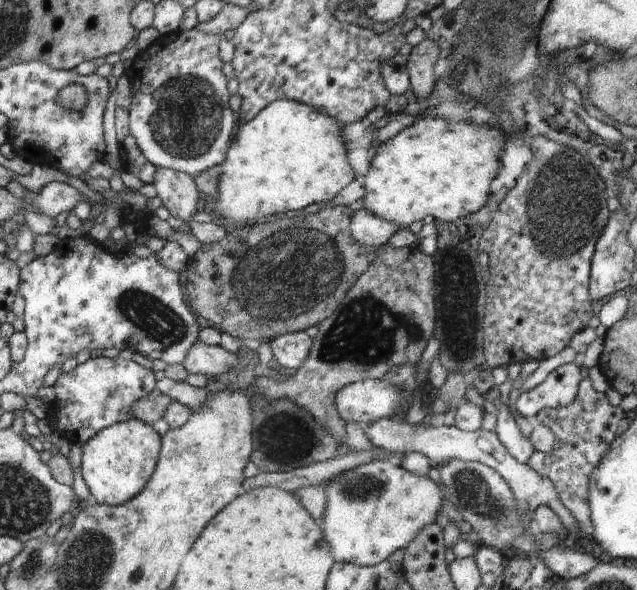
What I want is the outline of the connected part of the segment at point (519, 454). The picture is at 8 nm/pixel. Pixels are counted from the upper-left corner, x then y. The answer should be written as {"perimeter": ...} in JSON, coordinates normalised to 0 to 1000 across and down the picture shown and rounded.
{"perimeter":[[[807,675],[799,685],[790,685],[790,695],[782,700],[780,724],[776,736],[804,776],[815,785],[832,786],[834,773],[840,759],[832,753],[829,742],[818,734],[816,724],[808,712],[810,697],[805,692]]]}

